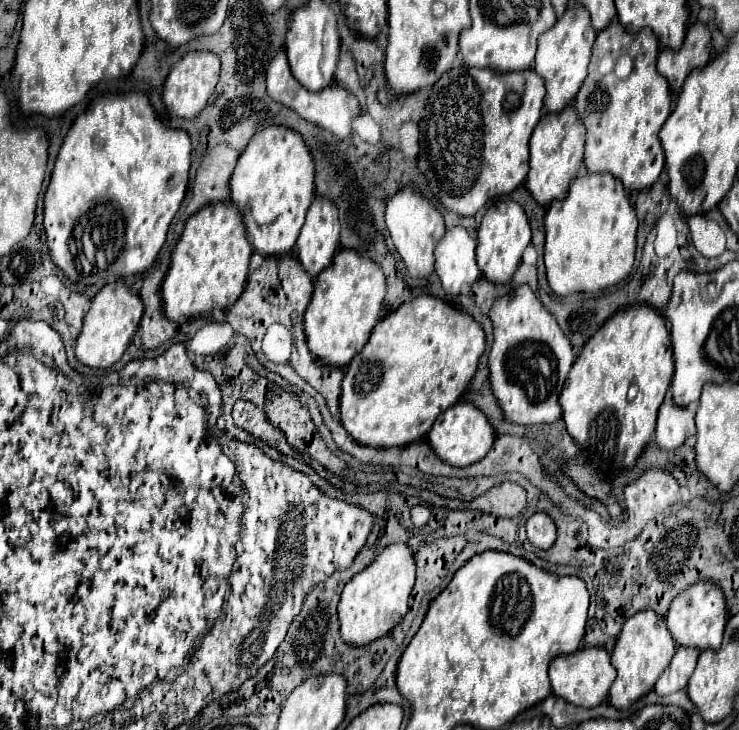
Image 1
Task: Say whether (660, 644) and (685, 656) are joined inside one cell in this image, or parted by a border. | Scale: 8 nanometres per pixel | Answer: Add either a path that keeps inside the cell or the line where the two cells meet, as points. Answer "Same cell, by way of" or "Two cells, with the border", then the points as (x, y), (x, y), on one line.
Two cells, with the border (653, 691), (657, 679), (669, 666), (677, 647)

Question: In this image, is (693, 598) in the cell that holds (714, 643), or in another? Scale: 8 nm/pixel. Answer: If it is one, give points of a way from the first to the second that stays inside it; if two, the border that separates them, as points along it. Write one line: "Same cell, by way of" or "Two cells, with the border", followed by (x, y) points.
Same cell, by way of (716, 626)

